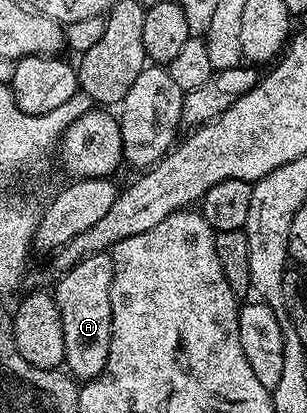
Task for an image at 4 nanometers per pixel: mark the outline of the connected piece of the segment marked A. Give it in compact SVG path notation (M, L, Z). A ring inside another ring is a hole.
M108 252L92 253L77 261L70 269L60 274L61 281L55 288L59 315L63 323L64 368L78 382L84 383L100 375L107 363L111 343L111 279L113 258Z

